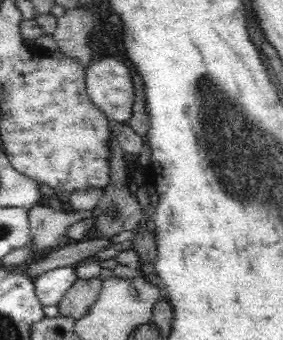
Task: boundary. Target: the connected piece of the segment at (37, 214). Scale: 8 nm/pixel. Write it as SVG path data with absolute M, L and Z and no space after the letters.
M45 202L29 209L31 228L31 242L34 253L45 248L59 248L66 242L66 228L72 224L83 221L87 214L76 211L64 213L54 210Z

